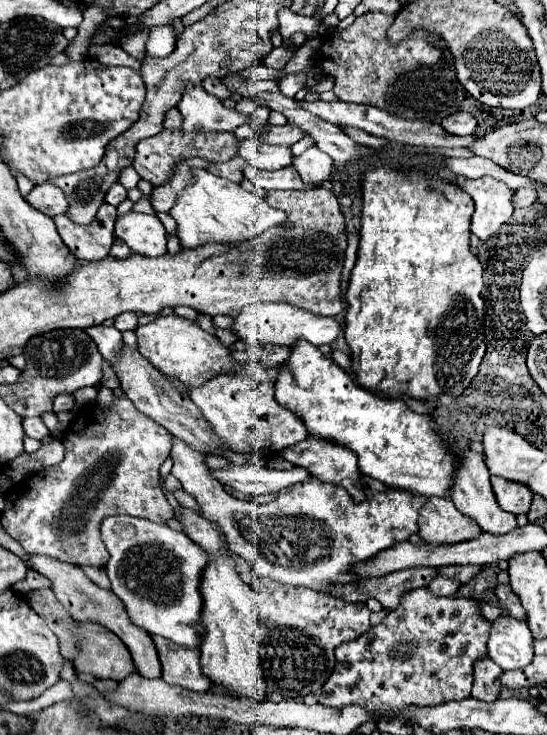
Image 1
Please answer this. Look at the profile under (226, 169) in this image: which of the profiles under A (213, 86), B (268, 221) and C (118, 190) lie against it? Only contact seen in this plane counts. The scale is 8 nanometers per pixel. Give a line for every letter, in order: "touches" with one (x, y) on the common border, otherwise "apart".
A: apart
B: touches (222, 177)
C: apart

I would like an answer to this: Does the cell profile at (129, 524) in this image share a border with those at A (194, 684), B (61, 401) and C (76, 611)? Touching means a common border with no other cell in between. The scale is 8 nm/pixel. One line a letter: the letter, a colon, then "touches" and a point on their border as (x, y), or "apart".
A: touches (174, 642)
B: apart
C: touches (128, 613)

